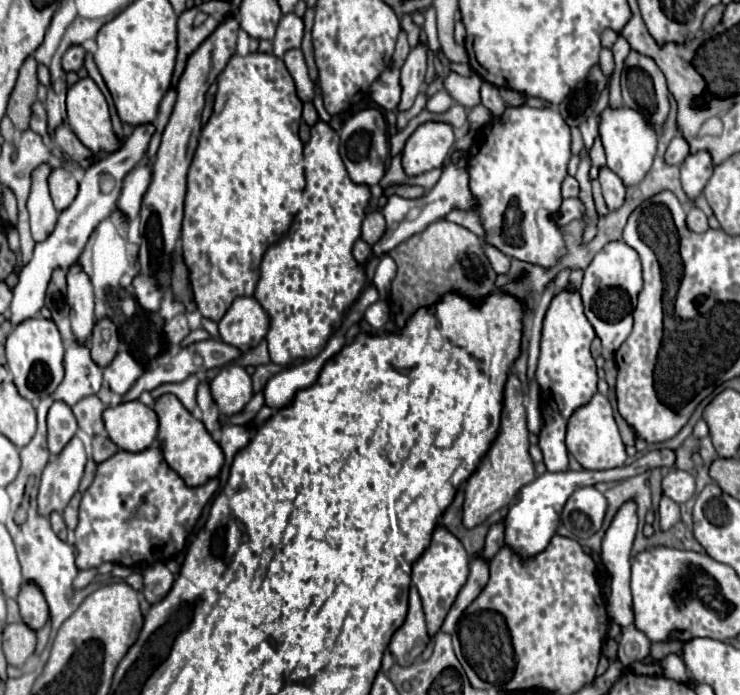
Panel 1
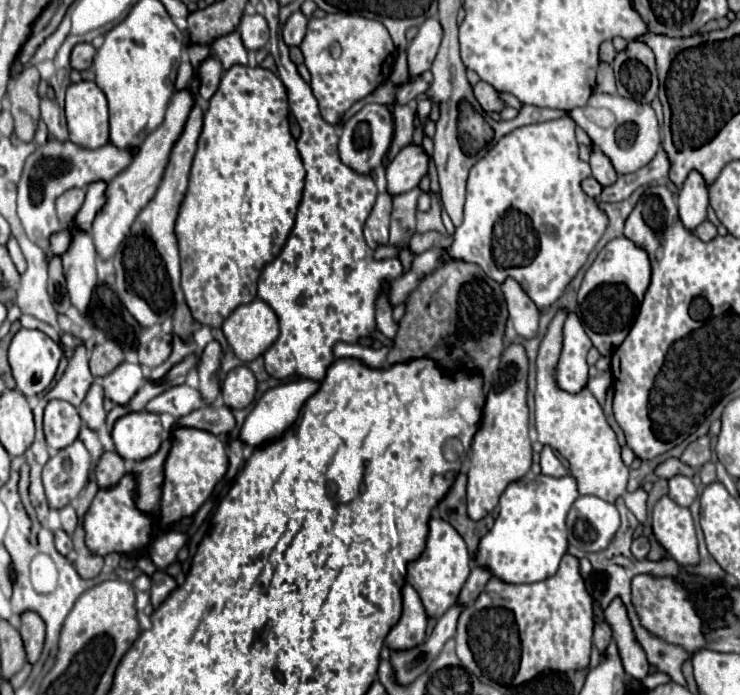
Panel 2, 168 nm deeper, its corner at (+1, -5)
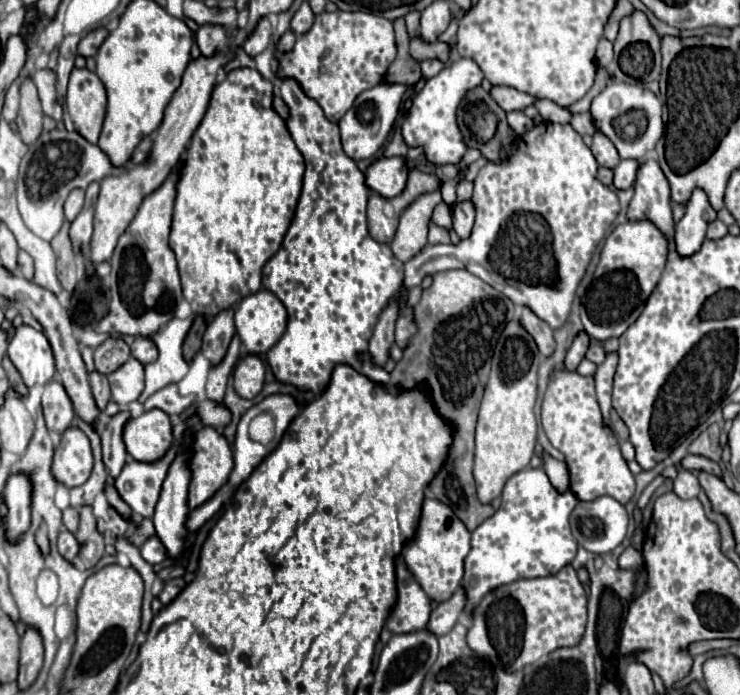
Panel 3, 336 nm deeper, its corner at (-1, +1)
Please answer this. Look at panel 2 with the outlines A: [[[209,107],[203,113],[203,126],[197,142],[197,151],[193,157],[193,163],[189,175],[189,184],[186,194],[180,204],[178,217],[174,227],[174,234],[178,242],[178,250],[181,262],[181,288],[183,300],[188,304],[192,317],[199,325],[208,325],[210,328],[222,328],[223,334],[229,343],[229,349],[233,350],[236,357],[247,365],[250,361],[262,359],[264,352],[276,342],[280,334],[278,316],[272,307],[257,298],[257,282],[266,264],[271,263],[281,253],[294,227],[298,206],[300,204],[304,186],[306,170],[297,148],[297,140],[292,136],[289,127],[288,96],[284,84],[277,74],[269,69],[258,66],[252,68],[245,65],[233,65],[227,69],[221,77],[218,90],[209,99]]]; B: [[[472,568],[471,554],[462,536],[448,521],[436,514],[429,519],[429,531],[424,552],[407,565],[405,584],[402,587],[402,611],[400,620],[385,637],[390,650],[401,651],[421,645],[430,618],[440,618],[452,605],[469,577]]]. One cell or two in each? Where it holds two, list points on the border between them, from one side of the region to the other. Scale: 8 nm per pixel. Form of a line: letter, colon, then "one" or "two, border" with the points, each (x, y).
A: two, border (256, 298), (240, 304), (223, 321), (221, 326)
B: two, border (405, 582), (416, 591), (425, 612), (429, 616)

